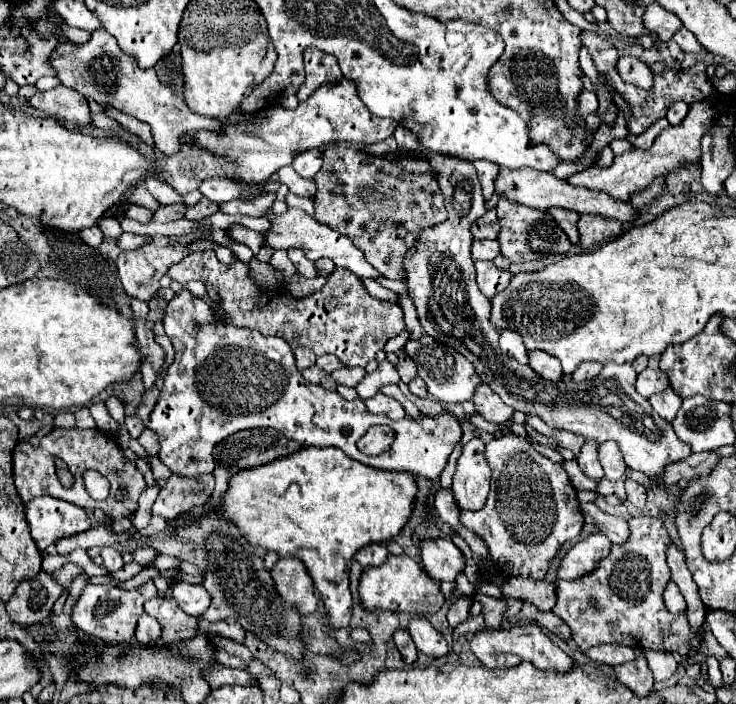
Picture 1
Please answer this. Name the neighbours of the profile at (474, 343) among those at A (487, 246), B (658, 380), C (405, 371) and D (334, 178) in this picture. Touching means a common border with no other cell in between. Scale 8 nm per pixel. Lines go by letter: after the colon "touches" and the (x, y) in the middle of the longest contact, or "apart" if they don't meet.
A: touches (470, 252)
B: touches (636, 388)
C: apart
D: touches (426, 227)

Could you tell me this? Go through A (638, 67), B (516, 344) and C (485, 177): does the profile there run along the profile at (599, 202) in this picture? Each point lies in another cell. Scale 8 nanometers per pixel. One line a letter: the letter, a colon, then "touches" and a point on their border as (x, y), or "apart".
A: apart
B: apart
C: touches (494, 178)

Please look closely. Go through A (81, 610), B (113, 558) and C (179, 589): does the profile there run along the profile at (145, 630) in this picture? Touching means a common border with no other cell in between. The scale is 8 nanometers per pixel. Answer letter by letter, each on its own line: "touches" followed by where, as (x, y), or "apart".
A: touches (135, 626)
B: apart
C: apart

